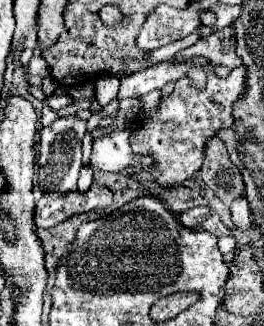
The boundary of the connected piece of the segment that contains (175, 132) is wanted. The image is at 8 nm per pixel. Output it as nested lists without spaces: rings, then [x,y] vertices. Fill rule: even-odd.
[[[213,65],[205,67],[207,83],[203,89],[183,75],[169,97],[163,97],[157,111],[145,121],[135,121],[135,131],[129,135],[129,143],[135,155],[151,155],[151,167],[135,167],[135,179],[139,183],[157,183],[163,189],[181,185],[185,179],[193,177],[203,165],[205,143],[223,127],[233,125],[231,107],[245,89],[245,67],[237,67],[229,73],[227,79],[215,75]]]

